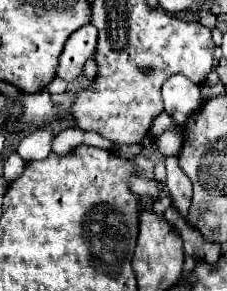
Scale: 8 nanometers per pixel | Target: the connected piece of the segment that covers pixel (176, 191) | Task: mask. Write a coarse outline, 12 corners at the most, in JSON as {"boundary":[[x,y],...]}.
{"boundary":[[165,157],[167,189],[173,205],[187,217],[191,181],[179,169],[179,157]]}

